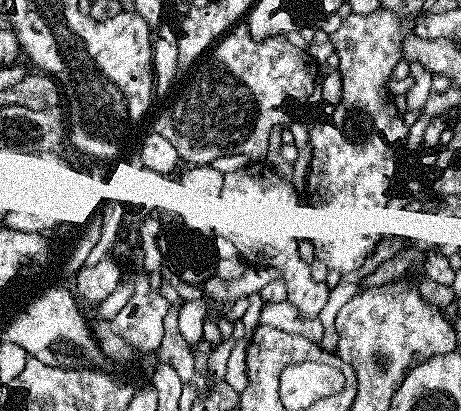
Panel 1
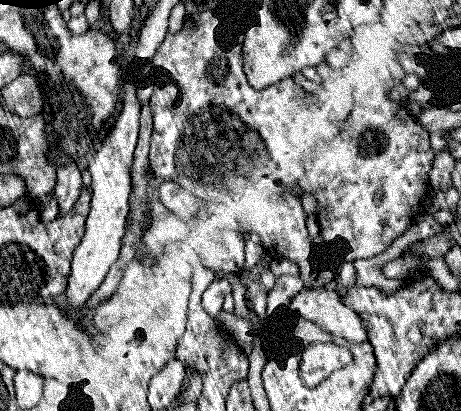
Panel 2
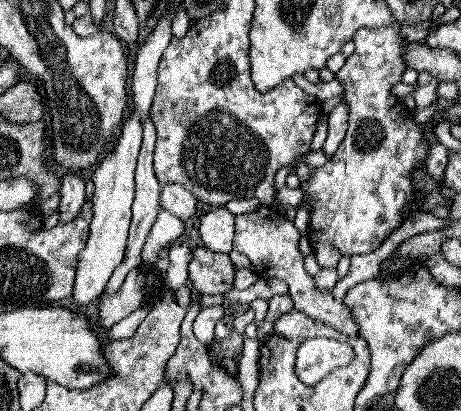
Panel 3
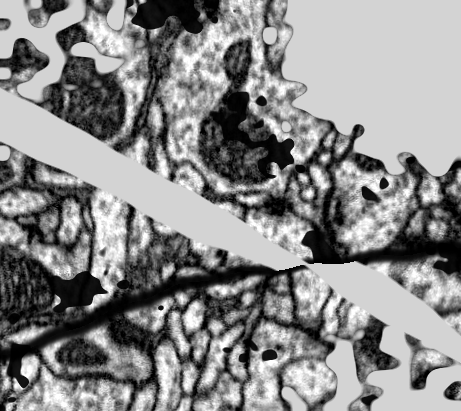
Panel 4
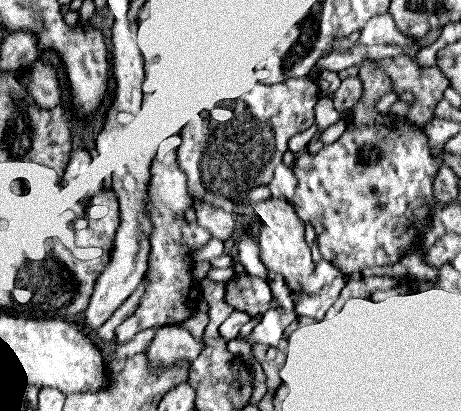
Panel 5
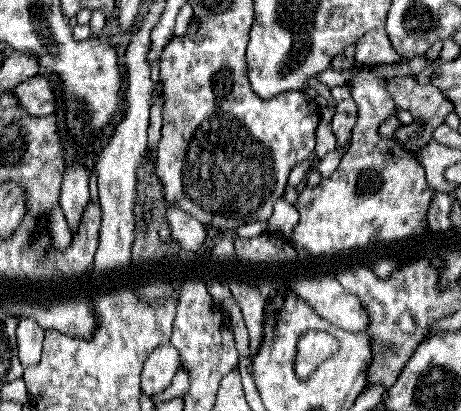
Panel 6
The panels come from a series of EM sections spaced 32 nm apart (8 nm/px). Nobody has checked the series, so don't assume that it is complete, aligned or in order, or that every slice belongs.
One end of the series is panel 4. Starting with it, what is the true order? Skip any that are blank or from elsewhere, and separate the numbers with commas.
4, 1, 3, 2, 6, 5

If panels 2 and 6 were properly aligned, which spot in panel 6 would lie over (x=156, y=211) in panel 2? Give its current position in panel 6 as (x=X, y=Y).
(x=164, y=242)

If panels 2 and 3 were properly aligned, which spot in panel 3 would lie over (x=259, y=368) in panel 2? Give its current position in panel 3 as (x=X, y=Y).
(x=250, y=391)

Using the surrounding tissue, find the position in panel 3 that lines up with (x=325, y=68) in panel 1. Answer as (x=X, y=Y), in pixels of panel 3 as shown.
(x=329, y=108)

